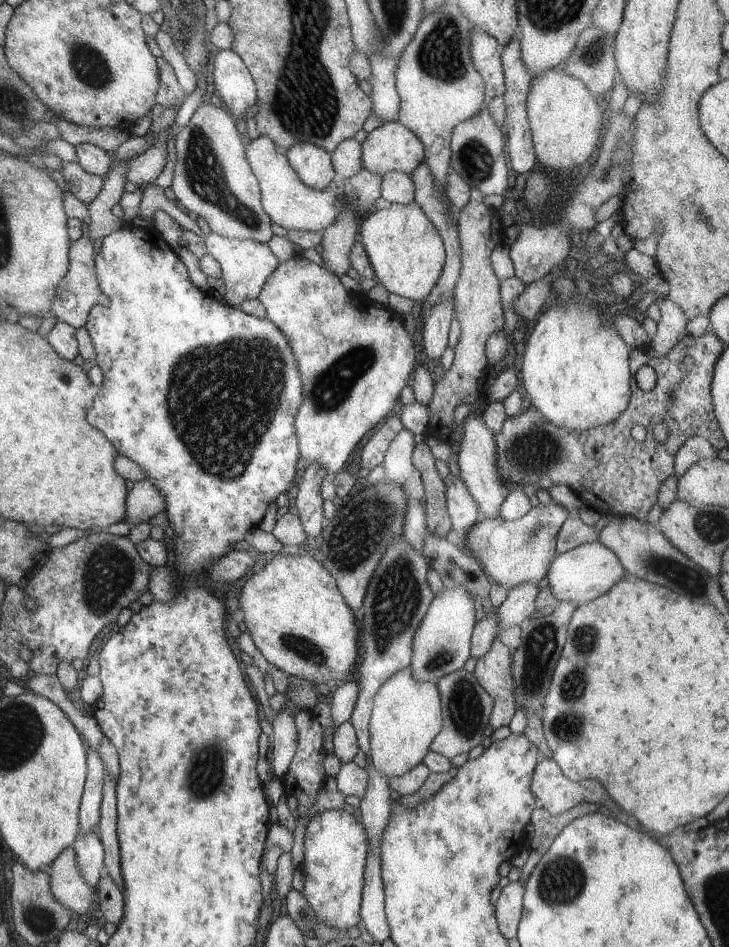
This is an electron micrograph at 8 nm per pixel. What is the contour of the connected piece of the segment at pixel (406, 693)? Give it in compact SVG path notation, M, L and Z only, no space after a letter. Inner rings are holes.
M409 667L389 676L373 695L368 722L369 754L373 768L388 779L409 772L429 752L429 744L441 730L442 719L441 699L434 682L413 680Z

